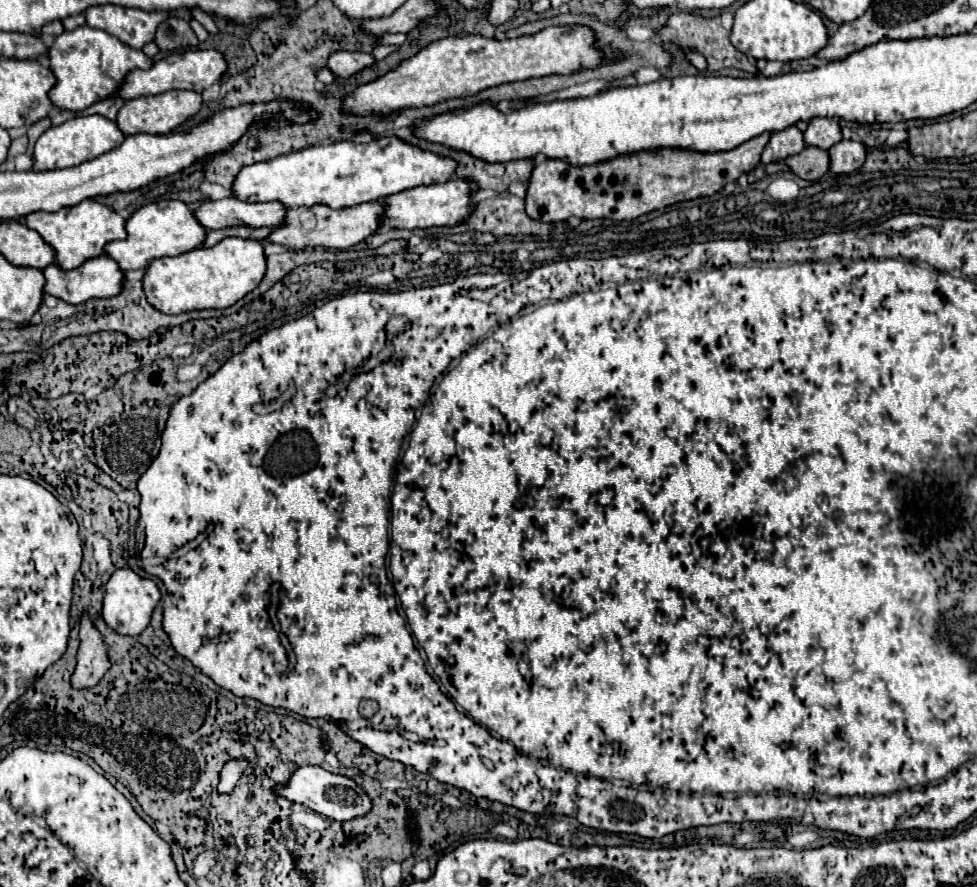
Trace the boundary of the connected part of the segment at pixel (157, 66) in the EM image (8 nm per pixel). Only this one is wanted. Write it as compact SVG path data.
M186 50L174 52L162 60L156 60L150 70L134 70L128 74L124 86L118 90L122 98L138 98L150 94L162 94L168 90L194 90L202 92L210 88L214 82L220 82L228 70L228 62L218 50Z

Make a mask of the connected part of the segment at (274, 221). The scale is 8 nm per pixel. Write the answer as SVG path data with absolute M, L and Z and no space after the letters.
M234 196L222 200L206 200L196 208L196 218L208 230L248 226L278 228L284 224L286 206L282 202L242 202Z

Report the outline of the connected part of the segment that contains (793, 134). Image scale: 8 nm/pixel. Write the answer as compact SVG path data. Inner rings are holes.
M790 126L788 130L780 130L770 136L770 142L766 144L766 148L762 152L762 164L780 162L786 156L802 152L804 148L806 148L806 144L804 144L802 132L796 126Z

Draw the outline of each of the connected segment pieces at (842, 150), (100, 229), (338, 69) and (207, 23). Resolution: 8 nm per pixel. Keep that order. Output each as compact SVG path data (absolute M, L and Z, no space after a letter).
M840 140L836 146L828 150L828 154L830 154L830 172L846 174L858 170L864 164L866 148L860 142Z
M84 200L72 208L62 208L58 212L34 212L26 216L26 226L36 230L54 250L56 250L56 262L62 270L74 270L82 266L84 262L98 258L104 254L104 246L112 240L126 240L126 220L114 212L112 208L94 202Z
M336 52L332 58L328 58L328 68L340 76L340 78L350 78L356 72L372 66L376 60L372 54L364 52Z
M192 10L192 16L210 32L210 34L216 34L218 32L218 28L216 28L216 24L214 24L214 20L212 20L212 16L208 16L208 14L204 14L202 10Z

